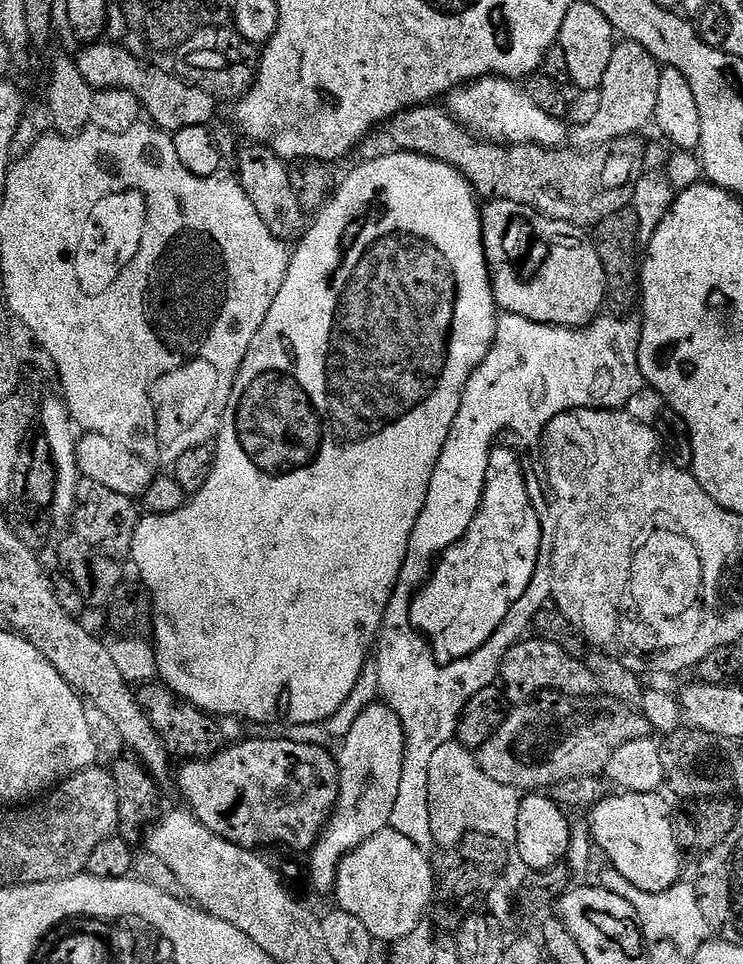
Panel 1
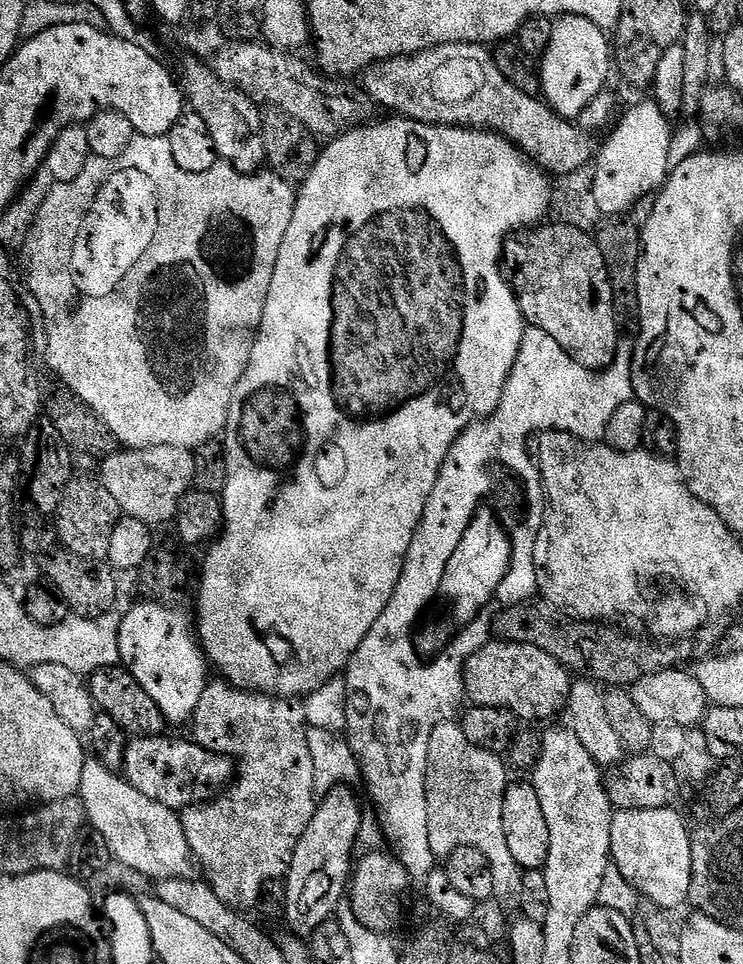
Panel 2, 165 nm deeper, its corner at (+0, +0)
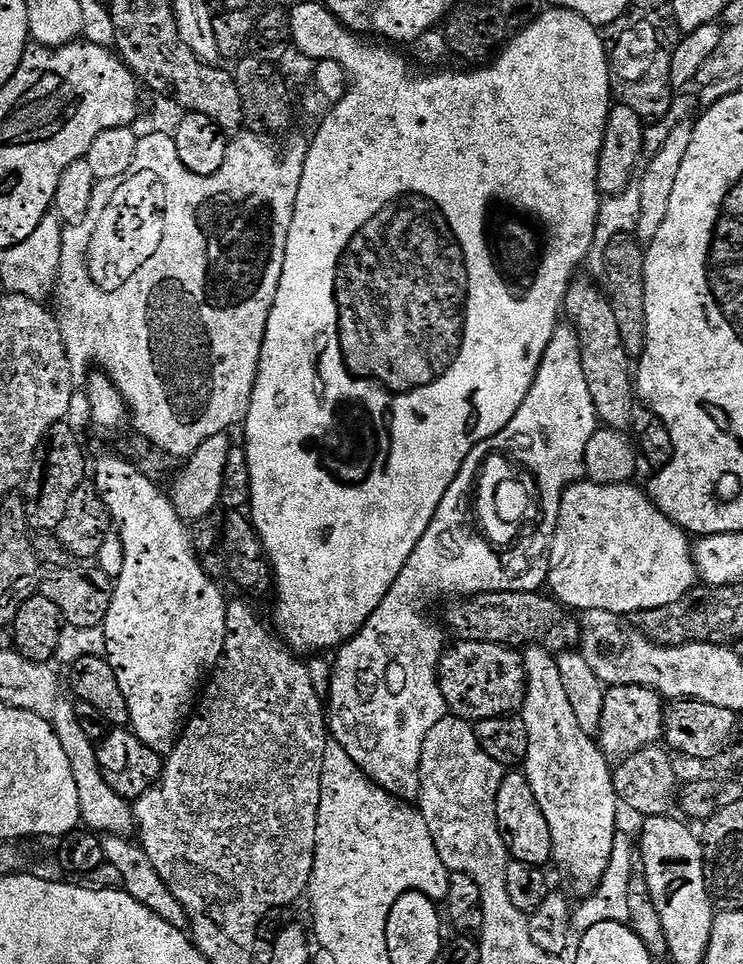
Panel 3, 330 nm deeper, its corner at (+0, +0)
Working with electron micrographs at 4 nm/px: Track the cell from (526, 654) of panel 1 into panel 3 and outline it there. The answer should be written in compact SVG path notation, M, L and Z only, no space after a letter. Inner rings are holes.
M461 640L454 643L452 648L440 657L438 663L438 681L444 700L448 704L451 715L459 716L461 720L475 722L488 720L491 716L504 716L512 707L515 709L521 703L525 690L525 678L519 657L511 652L511 647L503 644L487 644L486 642L472 642Z

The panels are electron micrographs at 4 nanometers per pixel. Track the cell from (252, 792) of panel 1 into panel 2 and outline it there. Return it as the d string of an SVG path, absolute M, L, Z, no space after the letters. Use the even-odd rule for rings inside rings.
M136 738L131 741L133 744L125 747L122 772L134 790L162 806L177 810L203 806L225 791L234 776L234 764L229 757L219 756L188 738L173 744L166 739Z

